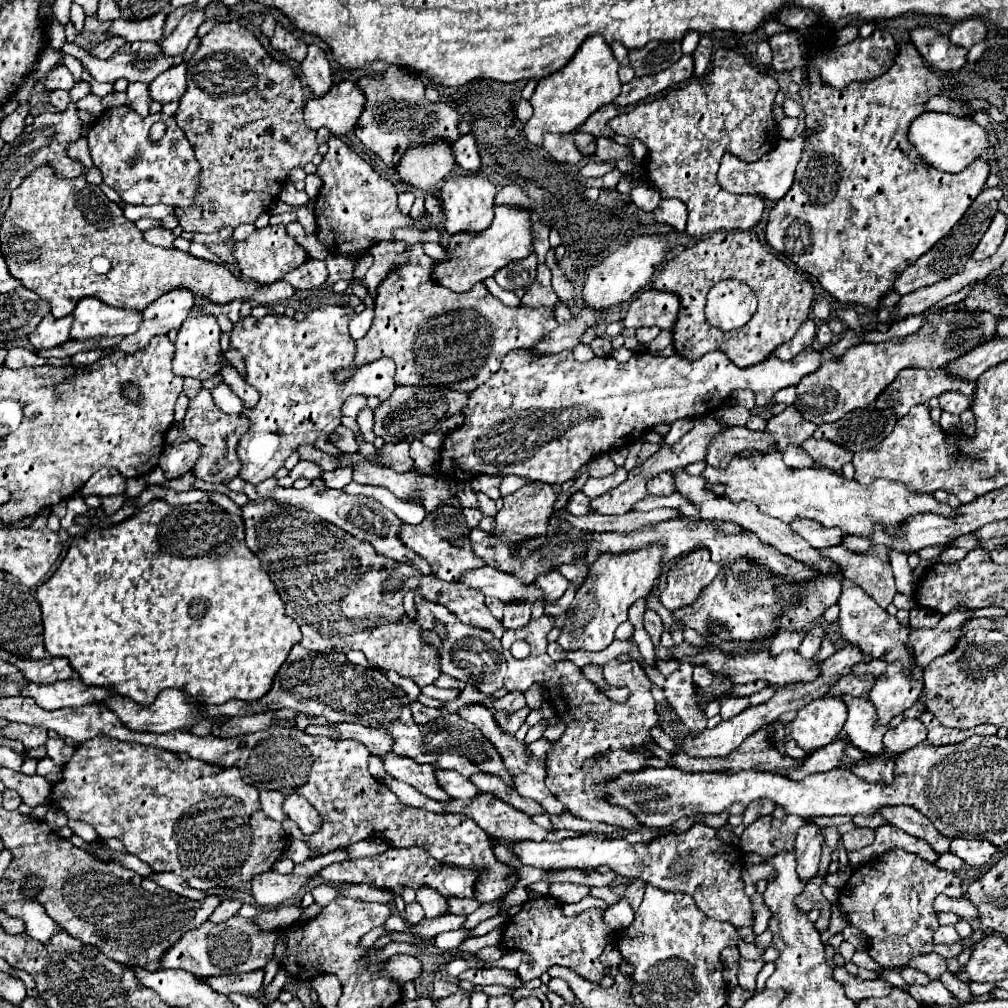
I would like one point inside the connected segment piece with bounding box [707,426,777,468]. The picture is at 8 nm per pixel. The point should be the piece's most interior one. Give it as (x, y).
(738, 438)

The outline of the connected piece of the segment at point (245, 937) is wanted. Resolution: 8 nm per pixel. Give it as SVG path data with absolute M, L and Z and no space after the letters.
M229 918L223 924L203 922L199 928L189 930L161 956L163 968L181 968L199 976L203 980L213 976L229 976L241 972L253 972L257 968L267 966L273 958L273 946L277 940L277 932L261 932L251 920L245 918Z

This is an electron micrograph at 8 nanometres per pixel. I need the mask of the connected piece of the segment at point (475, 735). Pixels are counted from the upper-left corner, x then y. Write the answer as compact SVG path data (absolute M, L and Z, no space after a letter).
M295 644L283 662L283 668L275 674L271 690L255 702L243 702L243 700L229 700L221 706L207 706L205 718L217 718L217 716L245 716L245 714L257 714L263 710L281 710L291 708L297 712L303 712L307 716L323 716L329 722L357 722L371 728L385 728L385 732L393 738L393 752L401 756L409 756L415 762L423 764L435 764L435 760L447 752L459 752L459 756L471 760L481 772L497 774L511 786L511 774L503 768L503 760L499 760L499 754L495 752L493 744L481 736L481 732L473 726L461 720L455 714L443 714L437 720L429 724L417 724L413 722L407 694L403 688L397 688L385 674L379 670L369 670L357 664L351 664L345 654L335 652L311 652Z

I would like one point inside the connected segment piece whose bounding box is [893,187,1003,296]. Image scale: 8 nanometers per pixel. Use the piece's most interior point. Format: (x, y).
(948, 256)

